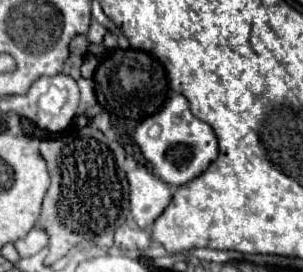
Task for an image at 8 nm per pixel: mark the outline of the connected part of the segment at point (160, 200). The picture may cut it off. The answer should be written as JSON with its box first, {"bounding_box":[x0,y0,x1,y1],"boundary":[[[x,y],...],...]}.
{"bounding_box":[127,165,171,229],"boundary":[[[139,165],[127,175],[131,193],[131,215],[141,229],[147,229],[171,203],[171,185],[153,175],[145,165]]]}

